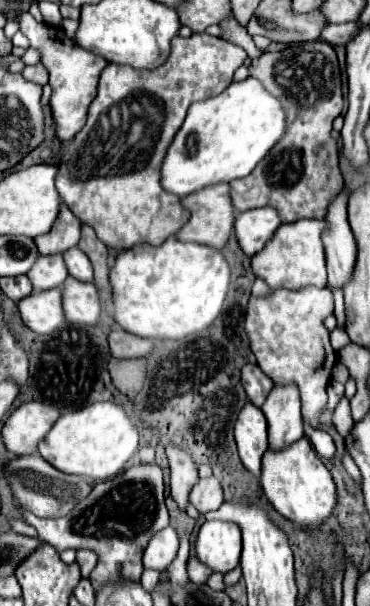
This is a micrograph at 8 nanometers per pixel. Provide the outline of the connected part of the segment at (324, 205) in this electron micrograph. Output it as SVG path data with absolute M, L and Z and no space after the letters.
M324 40L304 42L290 46L286 50L272 50L264 52L258 60L252 60L250 64L250 76L258 78L264 88L276 96L286 114L288 114L288 134L272 152L252 170L252 176L232 180L232 202L238 212L272 206L278 210L282 222L296 222L302 218L326 218L326 210L332 204L332 200L342 192L344 180L338 168L338 144L332 140L332 122L336 116L344 110L344 98L342 98L342 80L340 80L340 66L334 48Z

